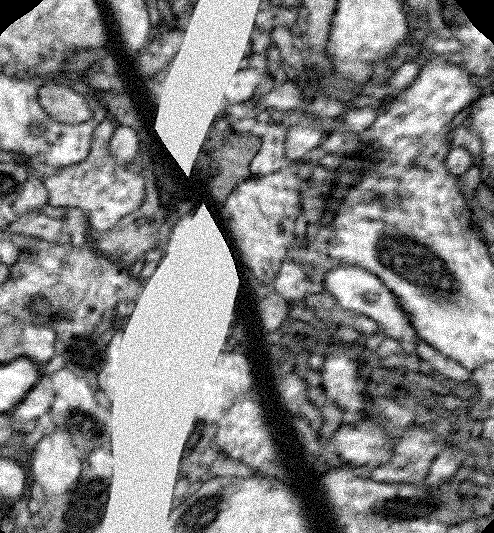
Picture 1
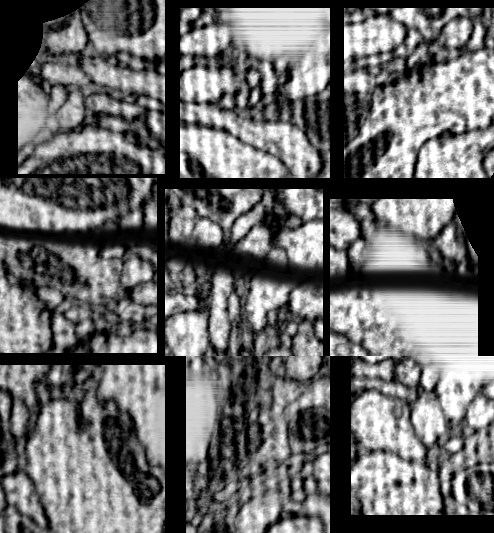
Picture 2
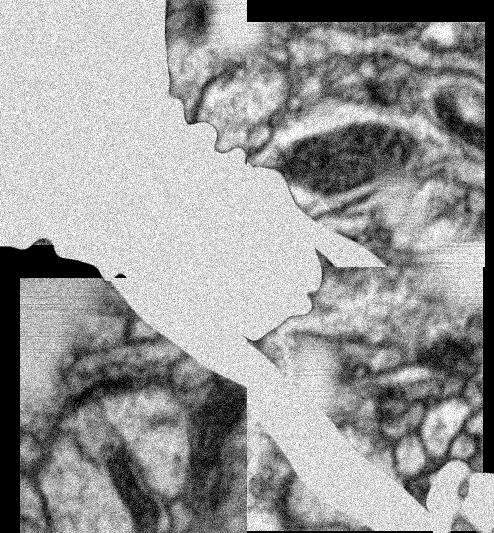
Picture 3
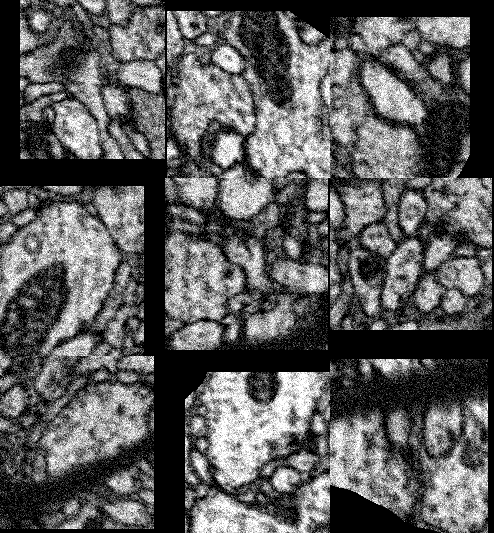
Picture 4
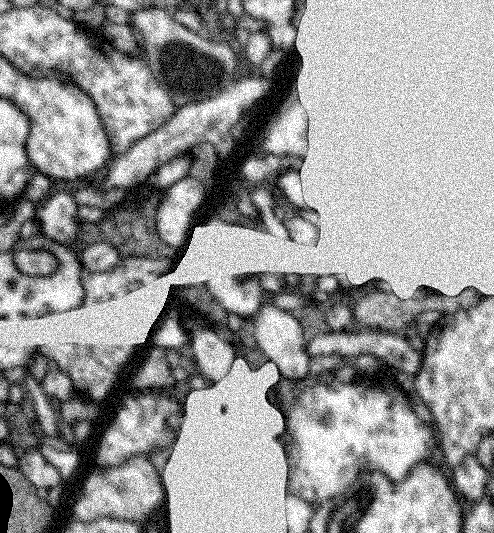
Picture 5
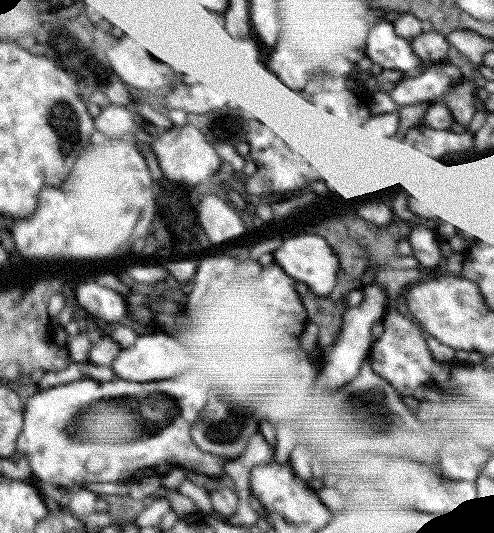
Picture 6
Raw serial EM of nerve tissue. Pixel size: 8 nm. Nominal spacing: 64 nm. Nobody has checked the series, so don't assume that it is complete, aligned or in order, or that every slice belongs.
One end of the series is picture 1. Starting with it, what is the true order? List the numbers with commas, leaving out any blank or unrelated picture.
1, 4, 6, 5, 3, 2

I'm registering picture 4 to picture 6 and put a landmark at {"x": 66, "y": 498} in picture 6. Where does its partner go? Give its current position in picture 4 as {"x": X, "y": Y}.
{"x": 33, "y": 198}

